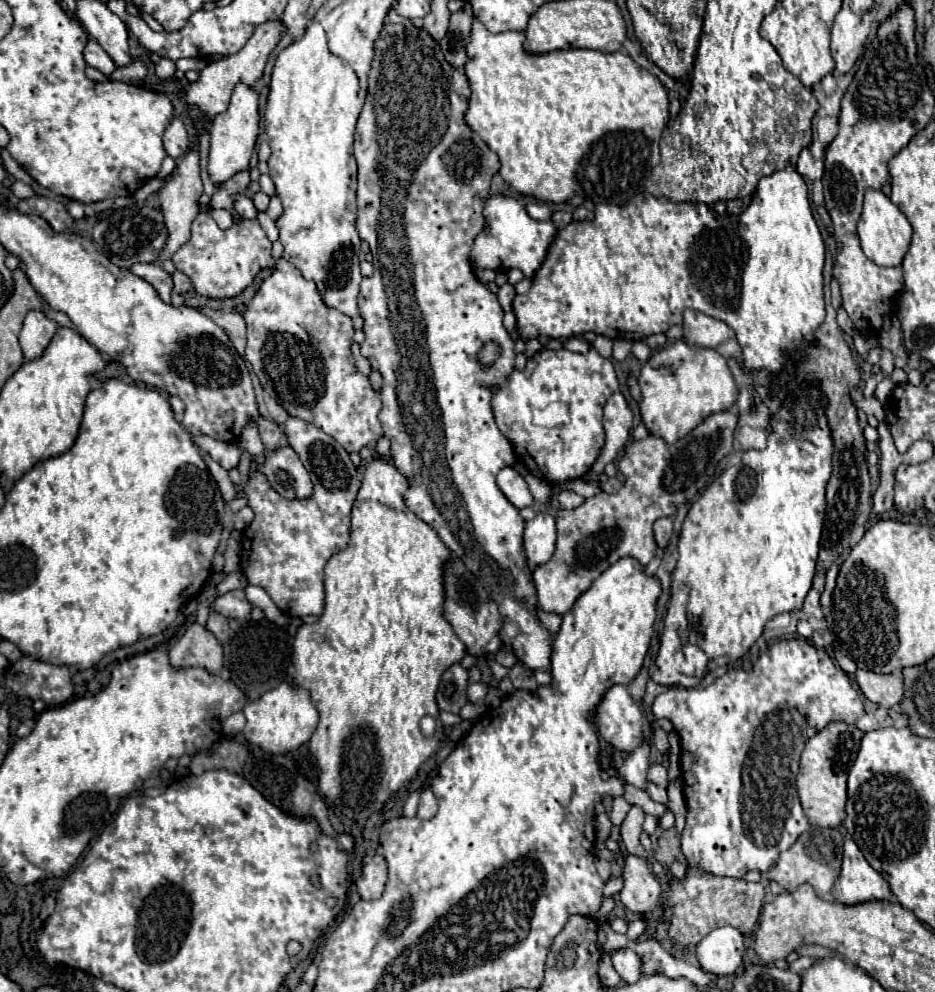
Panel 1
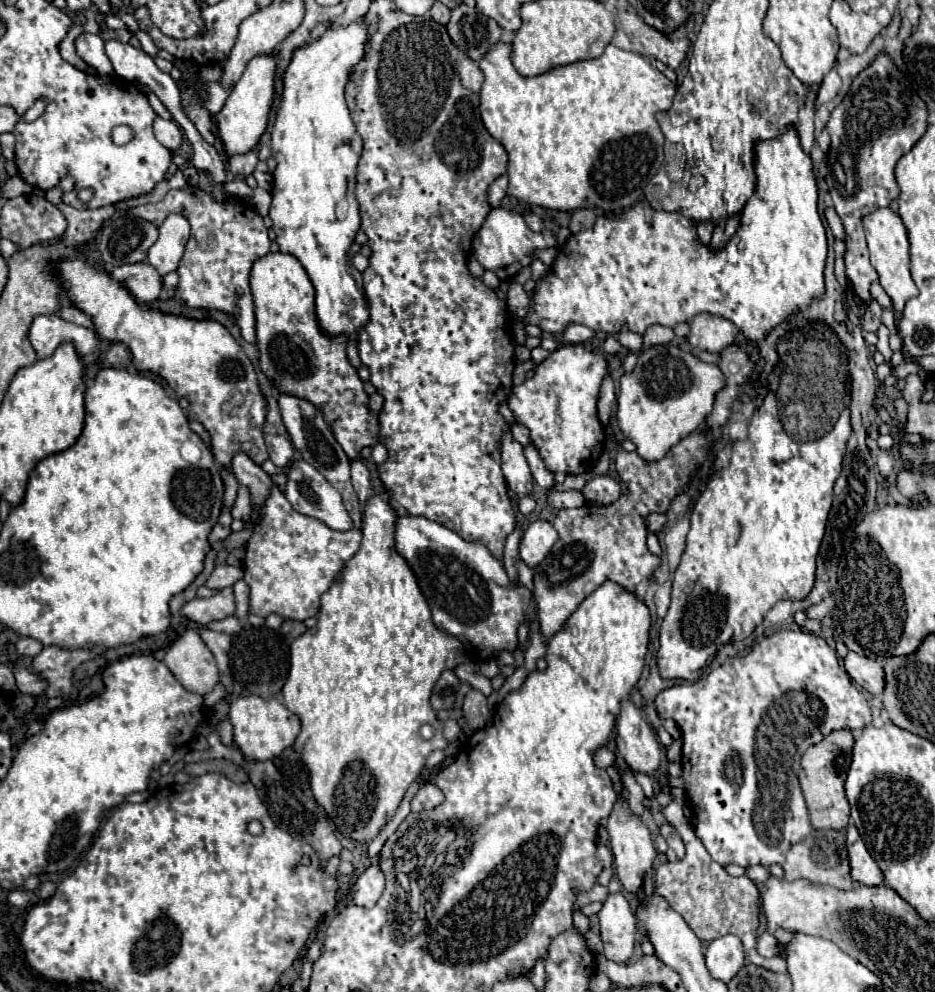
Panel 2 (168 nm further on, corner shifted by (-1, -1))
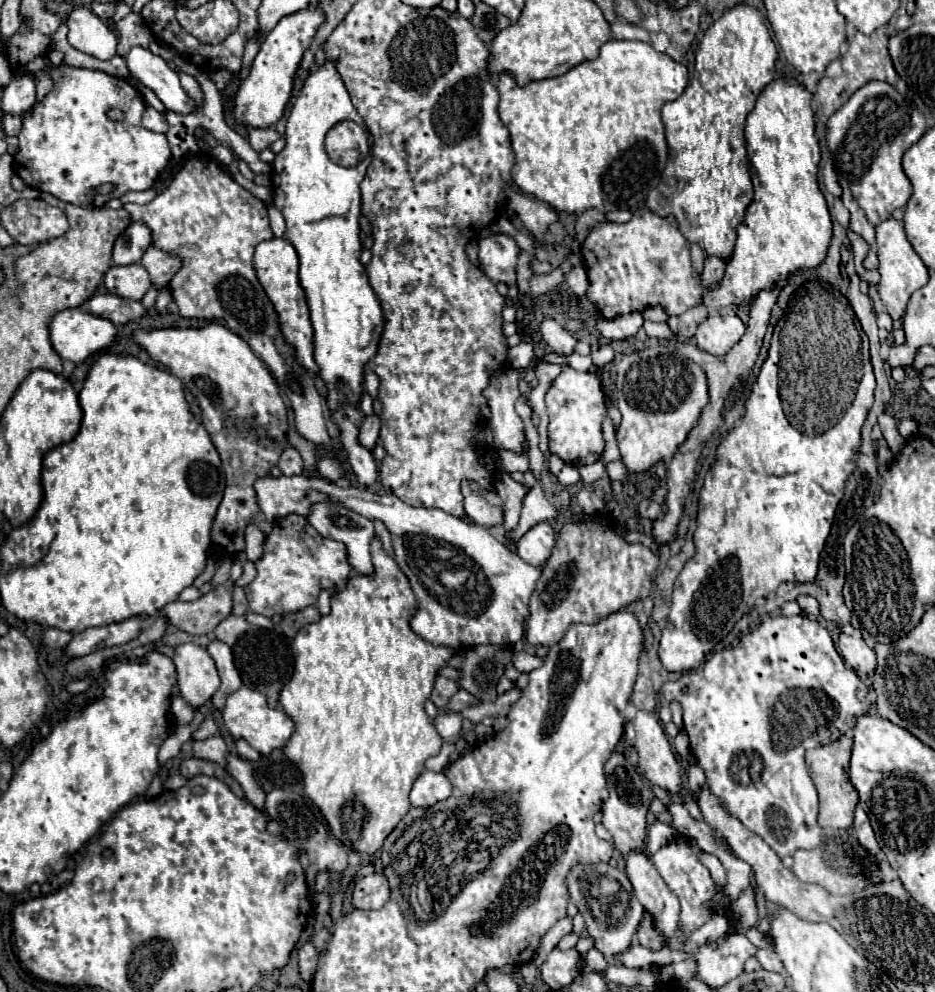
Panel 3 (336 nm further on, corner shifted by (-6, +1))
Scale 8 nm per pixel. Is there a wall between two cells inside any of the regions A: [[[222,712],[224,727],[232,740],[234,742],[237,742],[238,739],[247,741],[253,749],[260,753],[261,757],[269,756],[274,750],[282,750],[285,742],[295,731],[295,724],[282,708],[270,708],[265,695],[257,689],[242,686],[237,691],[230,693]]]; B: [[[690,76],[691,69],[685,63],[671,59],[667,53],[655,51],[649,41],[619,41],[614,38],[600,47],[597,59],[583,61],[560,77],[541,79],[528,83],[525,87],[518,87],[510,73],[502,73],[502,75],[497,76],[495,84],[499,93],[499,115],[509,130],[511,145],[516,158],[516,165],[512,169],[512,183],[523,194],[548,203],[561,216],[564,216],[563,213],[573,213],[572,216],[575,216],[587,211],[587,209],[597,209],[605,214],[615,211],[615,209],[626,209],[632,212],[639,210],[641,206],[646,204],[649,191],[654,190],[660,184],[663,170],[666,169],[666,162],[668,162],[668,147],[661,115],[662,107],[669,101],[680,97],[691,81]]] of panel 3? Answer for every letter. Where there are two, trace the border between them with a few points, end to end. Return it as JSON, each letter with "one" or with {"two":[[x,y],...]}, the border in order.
{"A":"one","B":"one"}

